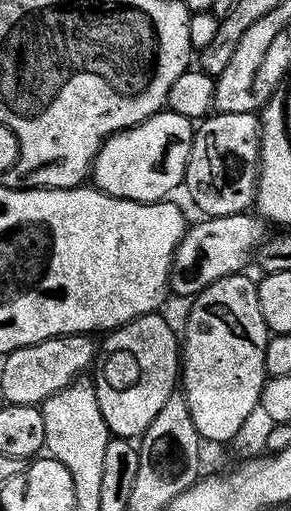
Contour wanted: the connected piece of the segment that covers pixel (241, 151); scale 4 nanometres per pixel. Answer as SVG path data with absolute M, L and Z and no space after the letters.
M215 111L195 127L192 154L188 154L185 191L190 191L203 217L246 212L254 204L254 195L258 192L261 158L262 126L259 117L252 112Z

